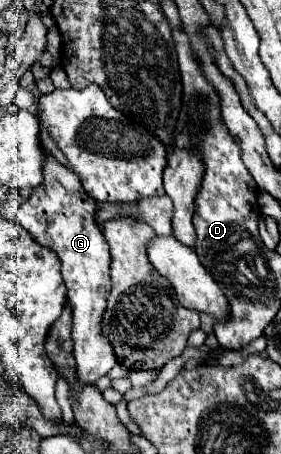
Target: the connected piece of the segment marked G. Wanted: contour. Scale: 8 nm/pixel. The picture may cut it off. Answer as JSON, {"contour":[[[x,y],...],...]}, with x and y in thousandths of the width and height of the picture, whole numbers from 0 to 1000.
{"contour":[[[153,333],[160,341],[160,363],[153,363],[153,407],[125,412],[110,434],[96,438],[96,456],[89,447],[75,452],[75,460],[60,465],[60,487],[75,491],[75,500],[146,540],[181,544],[217,579],[224,579],[224,615],[238,628],[238,654],[260,672],[260,756],[267,756],[267,791],[274,791],[274,826],[295,844],[338,844],[359,826],[381,826],[395,817],[395,808],[416,800],[409,778],[395,756],[381,751],[374,738],[359,738],[359,703],[381,676],[381,654],[395,641],[395,623],[388,623],[388,579],[395,579],[395,562],[388,562],[388,540],[359,513],[359,504],[345,500],[338,487],[338,469],[345,469],[345,447],[338,438],[324,438],[310,430],[310,421],[295,416],[281,390],[253,377],[238,377],[238,368],[224,368],[196,346],[167,341],[167,333]]]}

